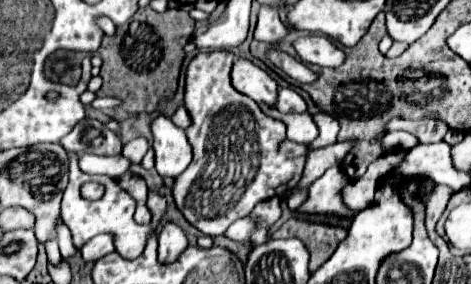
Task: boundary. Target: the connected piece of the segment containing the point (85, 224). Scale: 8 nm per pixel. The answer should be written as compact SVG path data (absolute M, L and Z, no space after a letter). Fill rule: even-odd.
M72 155L70 159L70 181L68 181L68 187L64 189L64 197L62 197L62 219L64 223L68 225L70 233L72 233L72 243L76 249L80 249L88 239L92 239L94 235L98 233L112 233L114 235L114 245L116 245L116 253L120 253L124 259L132 261L136 259L140 253L142 253L142 247L146 243L146 235L150 231L154 231L158 225L160 225L160 219L164 215L164 207L166 207L166 201L164 197L160 197L158 193L150 191L148 195L148 205L152 207L152 223L150 225L136 225L132 215L134 215L134 209L136 209L136 203L134 199L122 191L116 181L112 177L106 177L106 175L88 175L88 173L82 173L78 169L78 157ZM86 181L96 181L100 185L104 185L104 195L102 199L98 201L88 201L80 195L80 187L86 183Z

